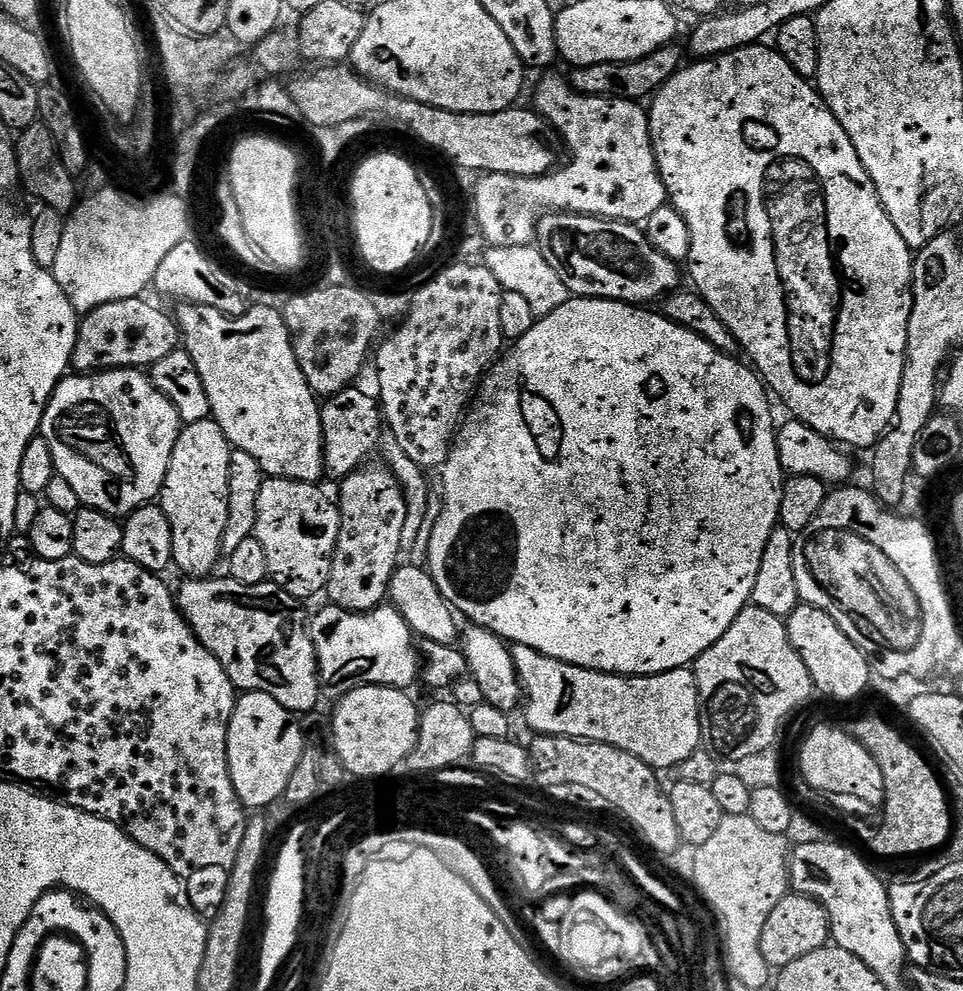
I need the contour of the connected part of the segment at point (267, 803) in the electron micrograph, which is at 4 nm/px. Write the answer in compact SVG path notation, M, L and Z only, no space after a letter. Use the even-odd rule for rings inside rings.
M246 692L237 699L228 727L228 765L234 790L245 809L264 810L260 808L268 808L283 797L286 782L306 751L304 732L296 720L270 694Z

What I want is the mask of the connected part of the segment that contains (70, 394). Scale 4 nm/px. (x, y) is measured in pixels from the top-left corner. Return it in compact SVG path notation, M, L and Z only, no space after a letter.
M111 368L109 372L94 372L91 374L68 374L60 381L60 385L54 390L54 394L48 400L48 405L44 411L44 417L40 423L39 435L50 446L50 454L54 454L54 466L56 475L66 478L78 494L81 505L85 508L93 508L99 512L104 512L108 516L117 518L126 518L131 512L137 512L145 504L151 504L159 497L161 490L164 489L164 479L168 473L168 467L174 454L174 446L178 442L181 430L180 415L174 406L170 406L170 398L162 394L154 385L152 385L151 375L135 368Z

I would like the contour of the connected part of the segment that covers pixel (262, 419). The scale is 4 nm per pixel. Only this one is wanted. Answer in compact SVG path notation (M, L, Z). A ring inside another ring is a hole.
M180 302L175 305L174 319L177 328L180 329L182 337L183 351L194 358L194 366L198 370L198 375L202 378L202 386L206 386L206 398L210 398L210 410L212 411L211 419L216 421L216 425L226 434L229 444L238 452L245 452L254 458L258 458L258 466L262 466L265 474L272 478L283 478L286 480L301 480L307 484L316 484L320 479L325 479L324 471L324 439L322 438L322 418L320 410L321 401L318 399L311 386L306 382L306 374L298 366L298 358L294 354L292 345L292 335L288 332L288 327L284 321L284 313L279 307L271 308L268 304L260 304L249 307L246 314L241 316L224 316L214 306L202 306L201 304L190 304Z

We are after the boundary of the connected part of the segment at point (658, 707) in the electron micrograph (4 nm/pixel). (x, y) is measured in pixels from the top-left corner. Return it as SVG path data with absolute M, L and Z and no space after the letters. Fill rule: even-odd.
M521 644L515 645L511 649L511 654L514 666L520 675L520 684L524 688L526 703L523 705L522 713L524 712L529 726L533 728L533 733L542 736L568 736L571 740L590 740L594 744L609 744L626 754L634 754L634 758L646 762L654 770L667 770L678 766L679 763L686 762L701 747L700 695L696 685L696 674L691 667L670 670L657 676L614 676L611 672L595 672L582 666L558 662L558 658L546 658L546 654L538 654L538 650L530 650L530 646L522 646Z

